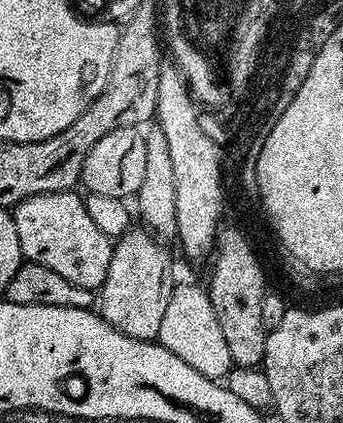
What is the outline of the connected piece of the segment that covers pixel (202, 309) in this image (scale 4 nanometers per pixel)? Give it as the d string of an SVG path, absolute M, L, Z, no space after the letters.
M177 283L168 300L167 311L164 312L163 323L157 341L179 356L186 364L192 366L201 375L220 380L228 370L233 369L231 353L225 343L224 332L220 329L215 309L212 308L209 293L194 284Z

